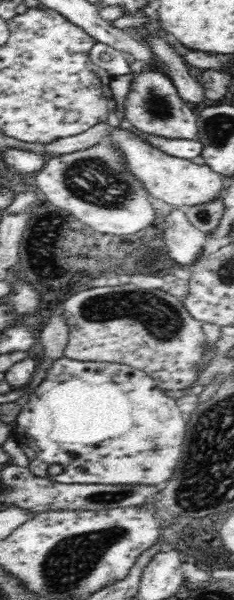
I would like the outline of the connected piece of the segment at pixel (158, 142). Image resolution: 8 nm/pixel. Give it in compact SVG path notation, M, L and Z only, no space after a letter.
M123 116L120 118L120 126L130 133L134 133L138 139L146 141L148 145L160 149L160 151L186 160L198 161L201 159L202 143L198 140L188 140L187 138L164 138L157 134L148 134L138 130L130 121Z

